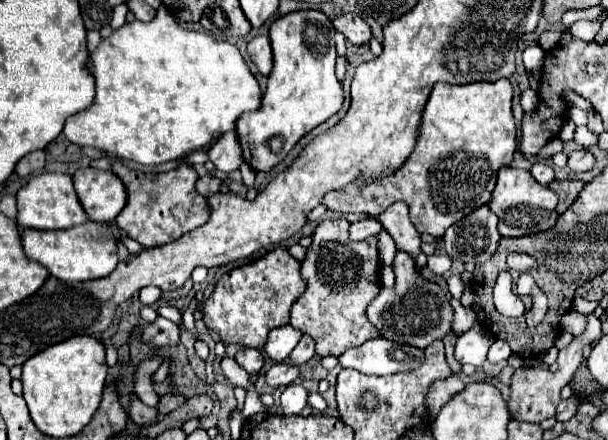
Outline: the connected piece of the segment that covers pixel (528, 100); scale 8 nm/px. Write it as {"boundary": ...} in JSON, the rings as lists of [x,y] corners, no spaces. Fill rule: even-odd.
{"boundary":[[[528,87],[526,91],[522,91],[522,95],[520,95],[520,103],[522,103],[522,109],[524,109],[526,113],[534,111],[536,105],[538,105],[538,95],[536,95],[536,91],[534,91],[532,87]]]}

